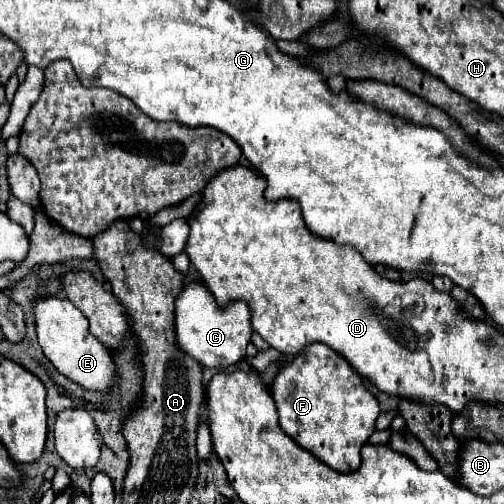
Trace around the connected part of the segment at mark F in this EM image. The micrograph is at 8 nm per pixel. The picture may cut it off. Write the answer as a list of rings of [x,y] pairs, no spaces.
[[[323,343],[307,349],[283,367],[271,387],[281,429],[331,469],[353,473],[361,465],[361,447],[375,431],[379,403],[343,355]]]

